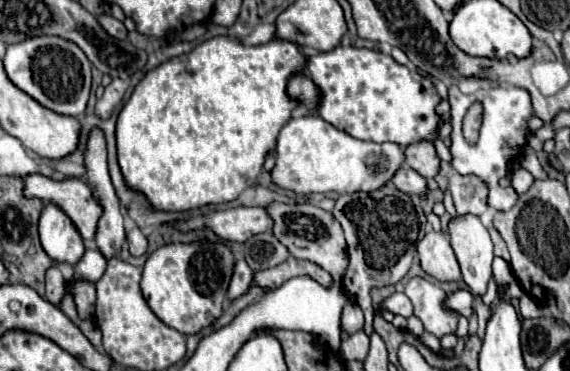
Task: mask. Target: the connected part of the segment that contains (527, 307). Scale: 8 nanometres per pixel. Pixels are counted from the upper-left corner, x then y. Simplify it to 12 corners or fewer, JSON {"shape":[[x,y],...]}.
{"shape":[[525,293],[519,299],[519,312],[524,319],[539,318],[539,302]]}

